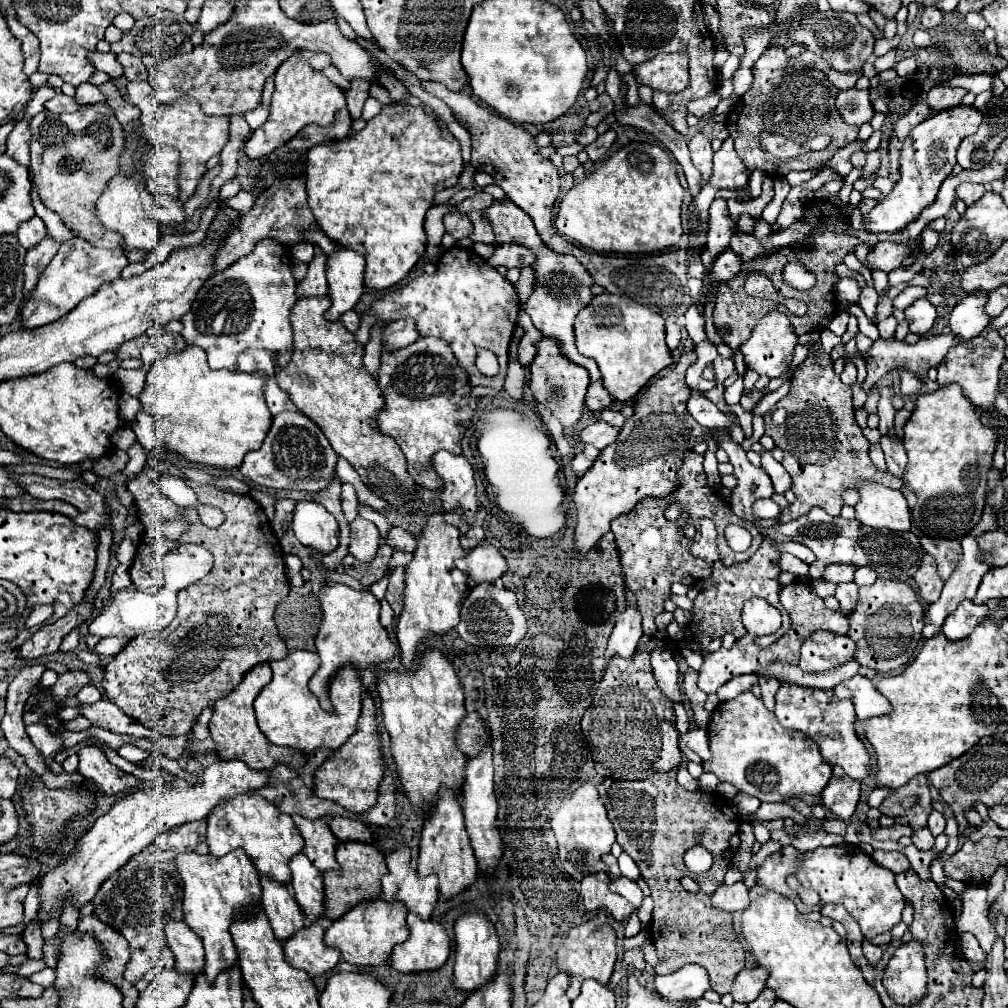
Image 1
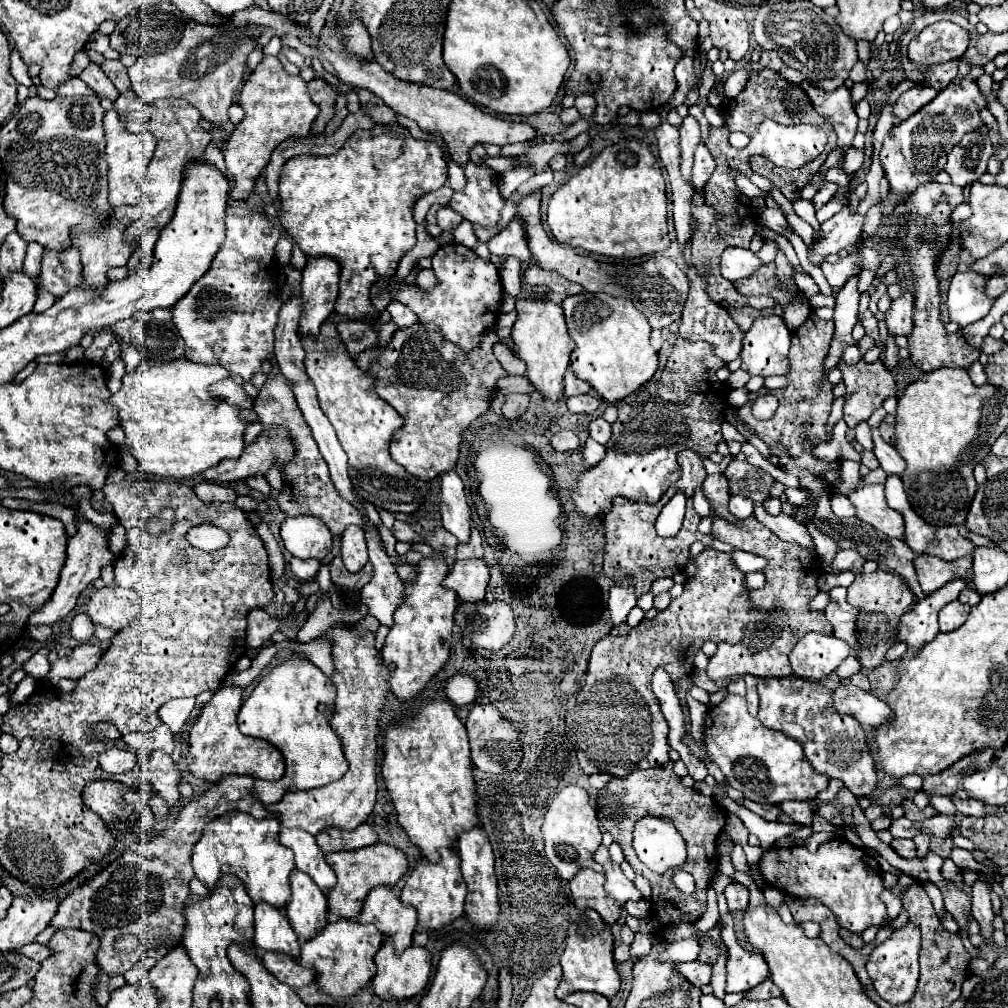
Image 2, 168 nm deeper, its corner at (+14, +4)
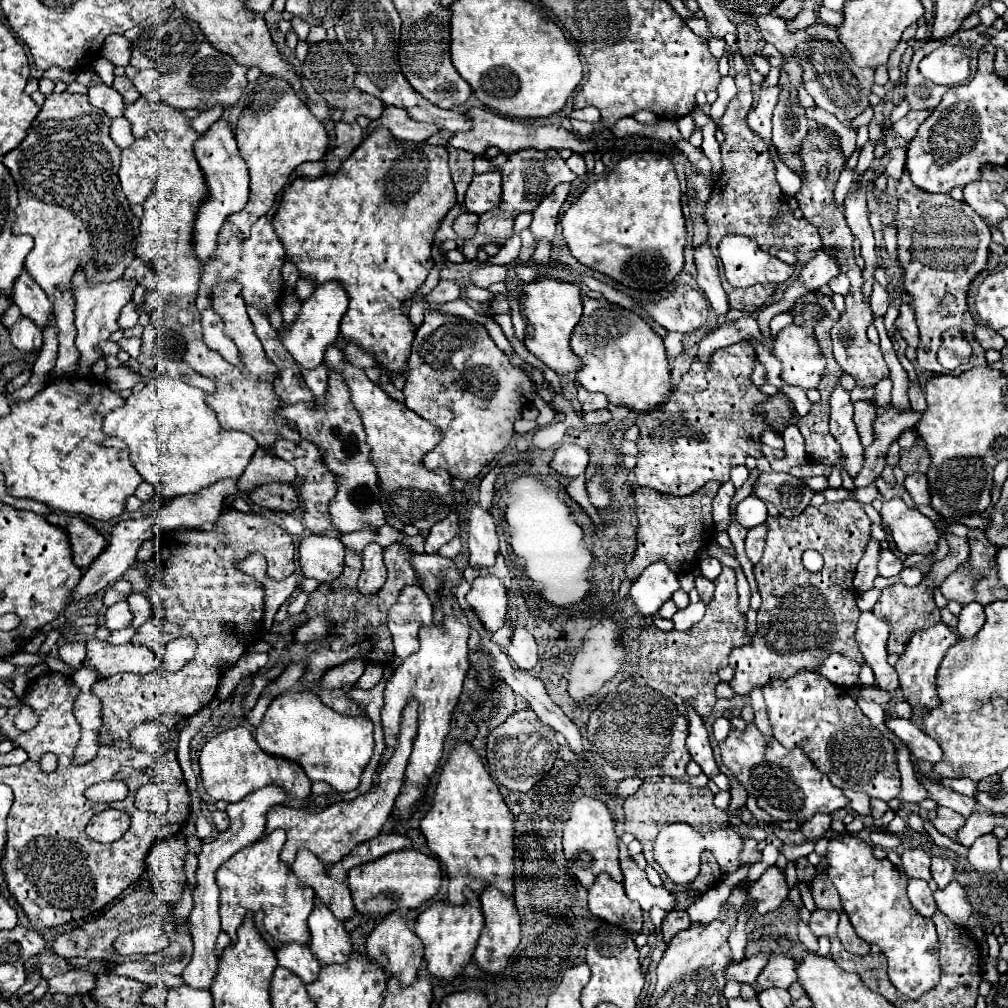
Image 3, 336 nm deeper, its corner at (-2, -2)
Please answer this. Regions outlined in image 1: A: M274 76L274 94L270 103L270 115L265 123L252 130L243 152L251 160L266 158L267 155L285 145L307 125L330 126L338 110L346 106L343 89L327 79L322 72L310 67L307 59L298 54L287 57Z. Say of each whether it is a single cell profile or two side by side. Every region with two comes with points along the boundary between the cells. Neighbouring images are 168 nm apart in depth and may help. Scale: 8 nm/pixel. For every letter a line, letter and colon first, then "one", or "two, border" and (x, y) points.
A: one

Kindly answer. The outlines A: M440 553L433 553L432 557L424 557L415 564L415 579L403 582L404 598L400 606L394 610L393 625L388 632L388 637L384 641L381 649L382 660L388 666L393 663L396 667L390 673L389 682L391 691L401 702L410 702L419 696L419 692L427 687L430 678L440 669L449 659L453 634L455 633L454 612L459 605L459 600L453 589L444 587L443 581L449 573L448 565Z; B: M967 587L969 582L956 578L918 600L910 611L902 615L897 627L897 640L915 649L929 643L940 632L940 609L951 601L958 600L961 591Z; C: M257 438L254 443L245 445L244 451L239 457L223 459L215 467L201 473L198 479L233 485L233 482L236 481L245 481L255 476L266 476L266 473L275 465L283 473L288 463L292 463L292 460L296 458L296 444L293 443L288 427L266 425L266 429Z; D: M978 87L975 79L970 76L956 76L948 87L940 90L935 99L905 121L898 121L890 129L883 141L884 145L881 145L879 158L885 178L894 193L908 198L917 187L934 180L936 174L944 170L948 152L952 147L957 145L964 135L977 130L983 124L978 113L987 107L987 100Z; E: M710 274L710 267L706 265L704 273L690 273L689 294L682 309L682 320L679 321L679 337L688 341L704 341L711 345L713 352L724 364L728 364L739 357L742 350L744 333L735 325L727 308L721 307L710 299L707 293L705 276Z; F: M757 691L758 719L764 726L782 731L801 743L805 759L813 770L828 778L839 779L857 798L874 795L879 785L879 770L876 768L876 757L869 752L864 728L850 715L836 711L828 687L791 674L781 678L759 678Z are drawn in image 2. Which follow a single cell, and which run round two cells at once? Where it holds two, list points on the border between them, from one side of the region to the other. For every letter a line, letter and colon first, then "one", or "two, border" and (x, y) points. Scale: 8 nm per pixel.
A: one
B: one
C: one
D: one
E: one
F: one

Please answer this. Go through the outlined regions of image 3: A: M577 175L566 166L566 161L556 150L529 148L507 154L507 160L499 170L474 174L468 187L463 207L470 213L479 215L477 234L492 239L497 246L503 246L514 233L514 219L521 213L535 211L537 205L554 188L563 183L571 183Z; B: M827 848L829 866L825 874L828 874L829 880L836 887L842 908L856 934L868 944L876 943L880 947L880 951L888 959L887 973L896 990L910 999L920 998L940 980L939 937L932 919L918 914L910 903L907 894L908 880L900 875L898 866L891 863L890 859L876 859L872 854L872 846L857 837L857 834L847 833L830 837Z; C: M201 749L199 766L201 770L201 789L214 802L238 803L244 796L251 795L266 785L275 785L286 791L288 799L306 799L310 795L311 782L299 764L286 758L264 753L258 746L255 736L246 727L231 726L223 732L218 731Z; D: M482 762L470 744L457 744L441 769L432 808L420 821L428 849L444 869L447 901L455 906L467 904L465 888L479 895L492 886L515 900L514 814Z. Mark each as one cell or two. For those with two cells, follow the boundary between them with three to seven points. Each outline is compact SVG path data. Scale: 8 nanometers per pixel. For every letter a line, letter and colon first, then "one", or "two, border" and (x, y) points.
A: two, border (499, 169), (501, 179), (499, 202), (496, 206), (482, 212), (479, 216)
B: one
C: one
D: one

